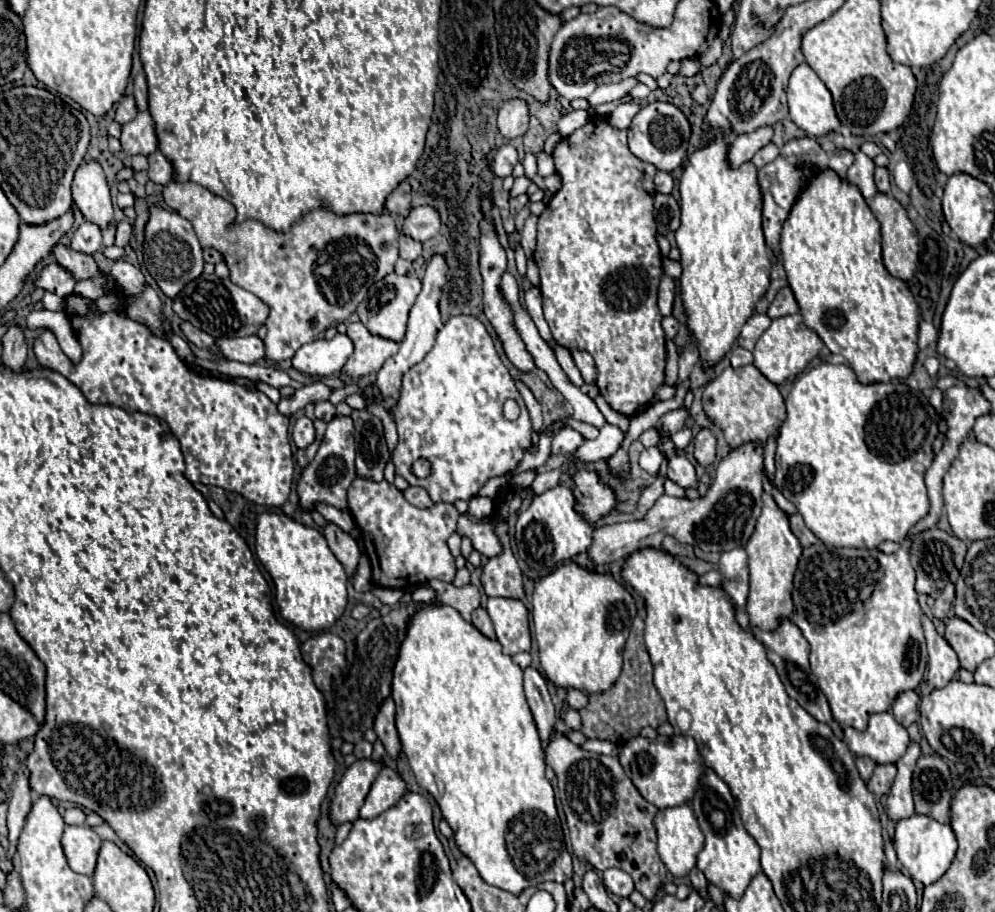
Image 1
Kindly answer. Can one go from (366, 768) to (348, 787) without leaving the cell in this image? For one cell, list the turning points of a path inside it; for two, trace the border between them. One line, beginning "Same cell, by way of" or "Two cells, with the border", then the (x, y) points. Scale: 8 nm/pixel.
Same cell, by way of (369, 777)

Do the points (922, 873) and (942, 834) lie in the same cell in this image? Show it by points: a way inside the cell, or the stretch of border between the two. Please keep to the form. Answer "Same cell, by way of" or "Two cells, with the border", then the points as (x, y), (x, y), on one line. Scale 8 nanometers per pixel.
Same cell, by way of (939, 855)

